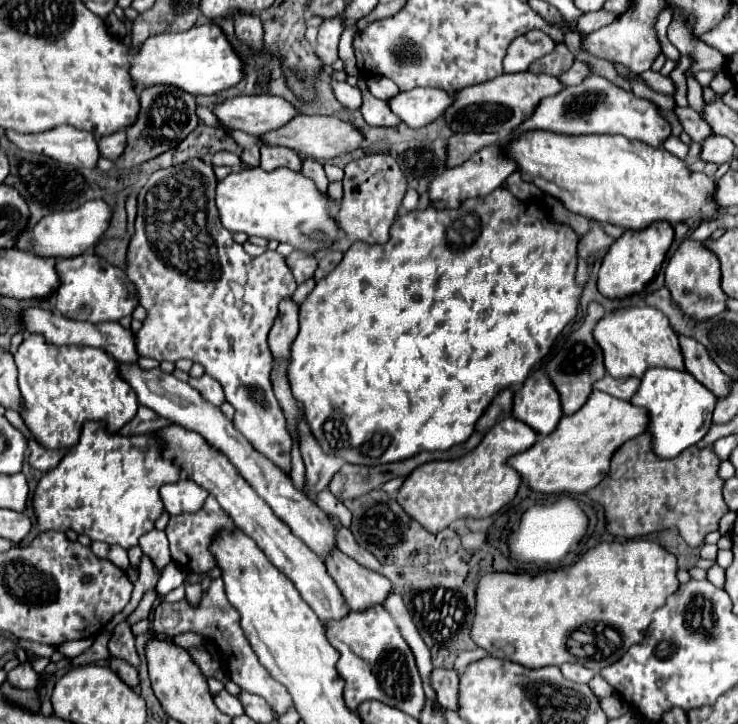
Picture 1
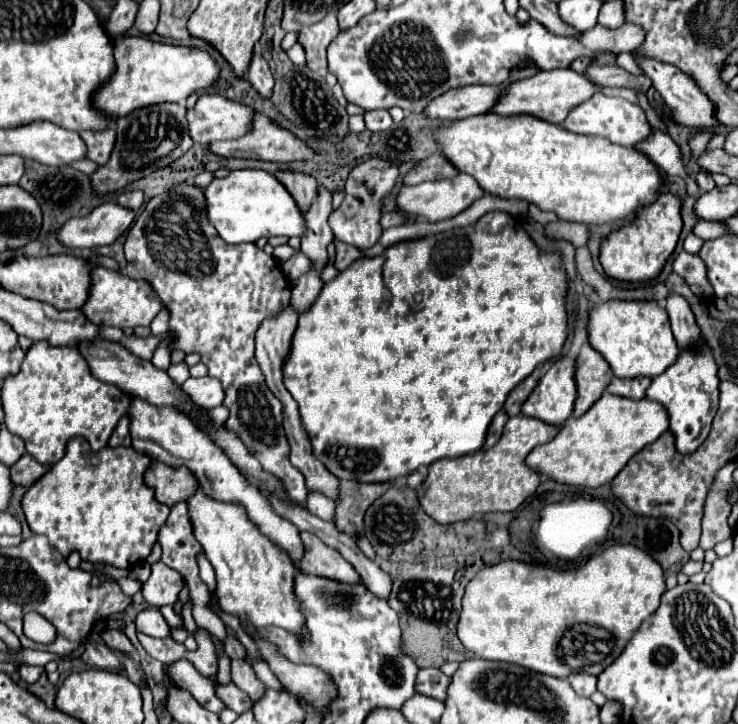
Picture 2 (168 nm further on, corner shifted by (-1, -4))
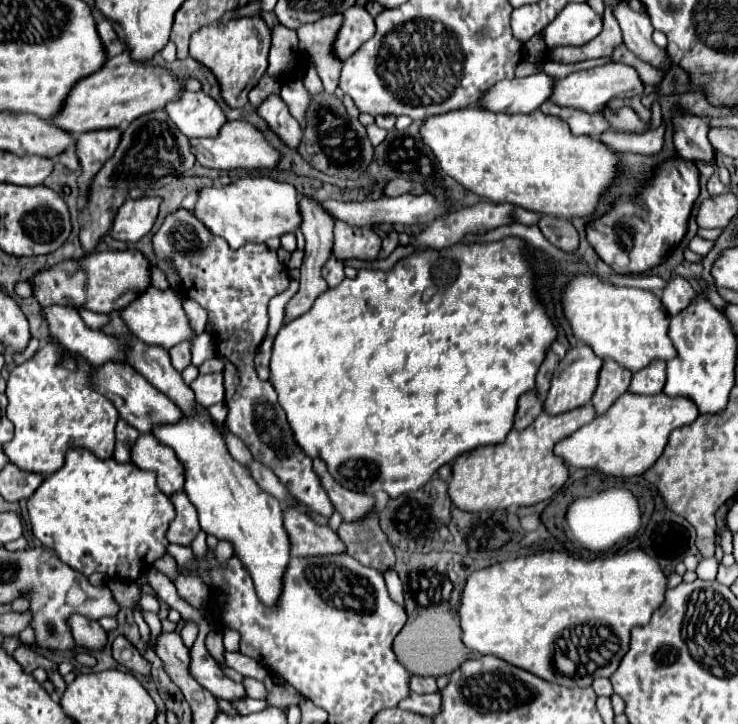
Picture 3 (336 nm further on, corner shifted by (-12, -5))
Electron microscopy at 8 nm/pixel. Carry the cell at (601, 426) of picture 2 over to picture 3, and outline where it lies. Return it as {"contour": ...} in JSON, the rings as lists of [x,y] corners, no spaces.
{"contour":[[[626,392],[606,414],[596,416],[590,424],[560,440],[554,446],[554,452],[574,468],[594,468],[608,476],[640,476],[660,458],[670,432],[692,424],[696,418],[696,404],[692,404],[692,400],[684,400],[684,396],[664,396],[664,392],[640,396]]]}

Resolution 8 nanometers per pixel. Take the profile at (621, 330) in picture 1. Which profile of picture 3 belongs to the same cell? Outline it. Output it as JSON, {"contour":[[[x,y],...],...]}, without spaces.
{"contour":[[[576,272],[564,286],[560,302],[572,334],[578,340],[590,346],[596,356],[618,354],[600,358],[612,358],[624,368],[638,372],[656,358],[666,362],[676,356],[676,350],[668,340],[668,314],[664,312],[660,298],[650,290],[614,286],[612,282],[600,280],[596,272]]]}

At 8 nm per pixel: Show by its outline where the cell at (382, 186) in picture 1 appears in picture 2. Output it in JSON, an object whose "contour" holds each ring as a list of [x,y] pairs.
{"contour":[[[371,157],[365,163],[359,163],[357,167],[353,167],[349,173],[349,179],[345,183],[345,199],[329,217],[329,225],[335,233],[335,237],[339,241],[349,243],[359,249],[373,247],[383,233],[383,227],[379,223],[383,199],[393,191],[399,177],[401,177],[399,167],[395,163],[389,163],[387,159],[381,159],[381,157]]]}

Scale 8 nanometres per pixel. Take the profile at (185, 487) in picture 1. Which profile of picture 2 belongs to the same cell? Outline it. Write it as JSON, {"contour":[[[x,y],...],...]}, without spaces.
{"contour":[[[153,461],[151,467],[147,469],[145,483],[149,487],[155,487],[157,501],[161,501],[167,507],[173,507],[175,503],[181,503],[193,497],[199,487],[193,473],[187,471],[185,467],[173,469],[159,461]]]}

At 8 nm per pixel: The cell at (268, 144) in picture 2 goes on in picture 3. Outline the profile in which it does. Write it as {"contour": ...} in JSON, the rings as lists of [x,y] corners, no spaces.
{"contour":[[[226,122],[214,138],[190,138],[196,162],[206,168],[216,170],[254,170],[254,168],[274,168],[280,154],[268,144],[268,140],[248,122]]]}

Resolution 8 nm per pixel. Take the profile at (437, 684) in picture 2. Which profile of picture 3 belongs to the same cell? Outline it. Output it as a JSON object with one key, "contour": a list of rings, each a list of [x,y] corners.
{"contour":[[[412,676],[410,678],[410,690],[412,692],[436,692],[436,680],[434,678],[422,678],[422,676]]]}

